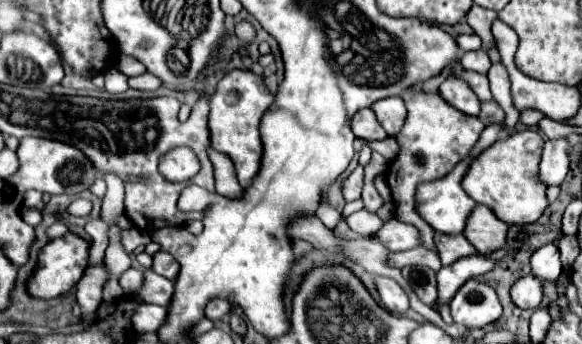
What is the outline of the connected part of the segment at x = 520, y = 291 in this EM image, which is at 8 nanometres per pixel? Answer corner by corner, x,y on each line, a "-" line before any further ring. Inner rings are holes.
532,275
522,277
512,285
510,295
520,309
536,309
542,301
542,283

